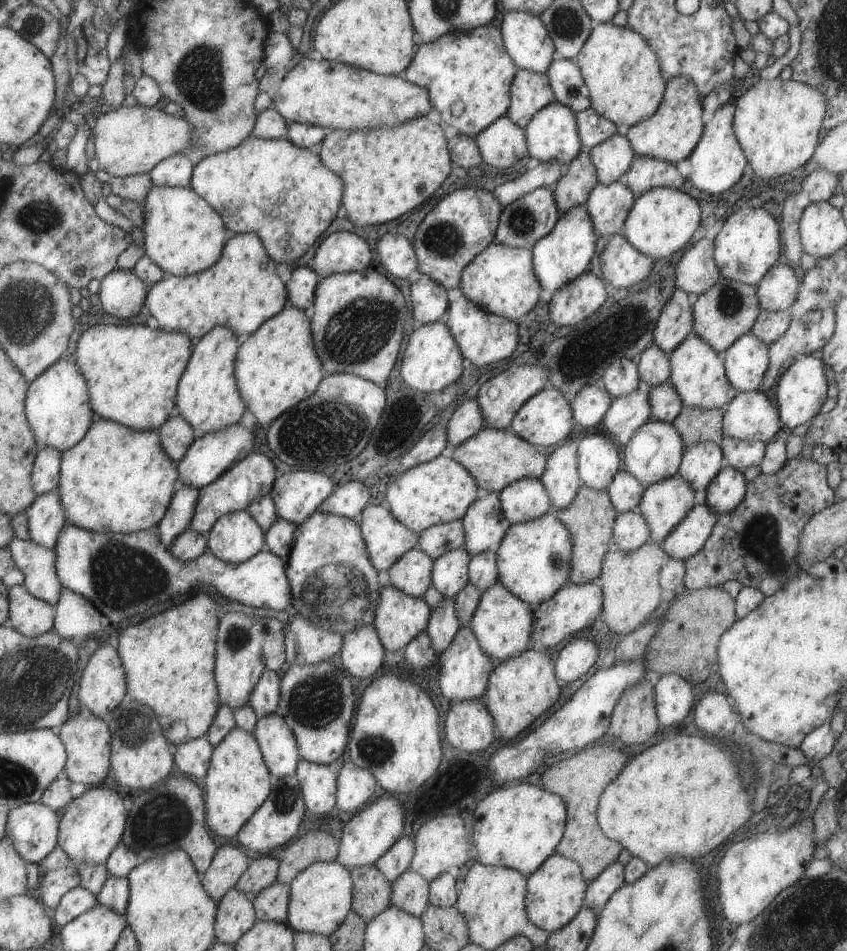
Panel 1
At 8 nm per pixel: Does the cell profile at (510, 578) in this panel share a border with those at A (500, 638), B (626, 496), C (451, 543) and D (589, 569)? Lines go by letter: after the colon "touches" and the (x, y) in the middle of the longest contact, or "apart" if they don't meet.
A: touches (512, 593)
B: apart
C: apart
D: touches (570, 539)

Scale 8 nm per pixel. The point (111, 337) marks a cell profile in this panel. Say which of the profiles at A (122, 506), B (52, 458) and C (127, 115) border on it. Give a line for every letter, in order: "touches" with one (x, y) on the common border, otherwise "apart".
A: touches (128, 427)
B: apart
C: apart

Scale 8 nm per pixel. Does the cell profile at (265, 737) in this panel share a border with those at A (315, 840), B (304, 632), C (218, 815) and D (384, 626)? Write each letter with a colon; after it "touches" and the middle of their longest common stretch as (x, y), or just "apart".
A: apart
B: apart
C: touches (260, 753)
D: apart

